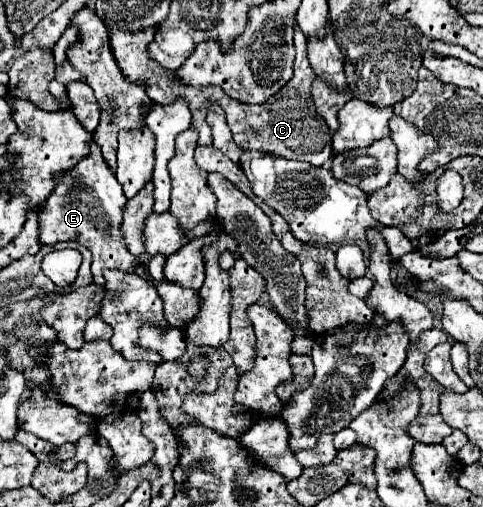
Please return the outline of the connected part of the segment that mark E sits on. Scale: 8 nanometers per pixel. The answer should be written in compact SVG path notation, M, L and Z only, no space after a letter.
M90 141L90 155L80 159L70 171L54 175L54 189L48 199L42 203L42 225L40 239L44 245L54 245L58 241L78 241L88 247L92 253L92 275L94 283L102 285L102 269L120 269L120 271L138 271L142 277L148 277L144 271L136 269L138 259L122 247L122 207L126 197L122 185L110 171L108 163L102 157L96 141Z

